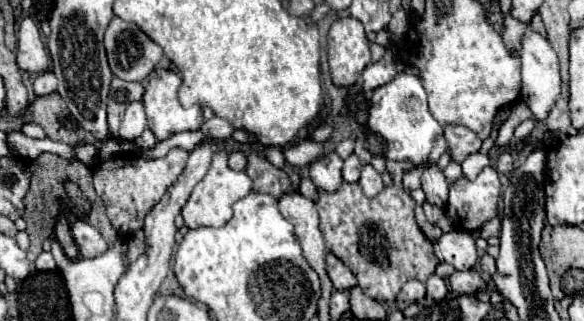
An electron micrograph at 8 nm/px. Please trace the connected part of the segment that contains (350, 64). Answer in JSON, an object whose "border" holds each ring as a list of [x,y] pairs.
{"border":[[[337,18],[327,34],[327,56],[335,86],[353,86],[371,60],[363,24],[355,18]]]}

